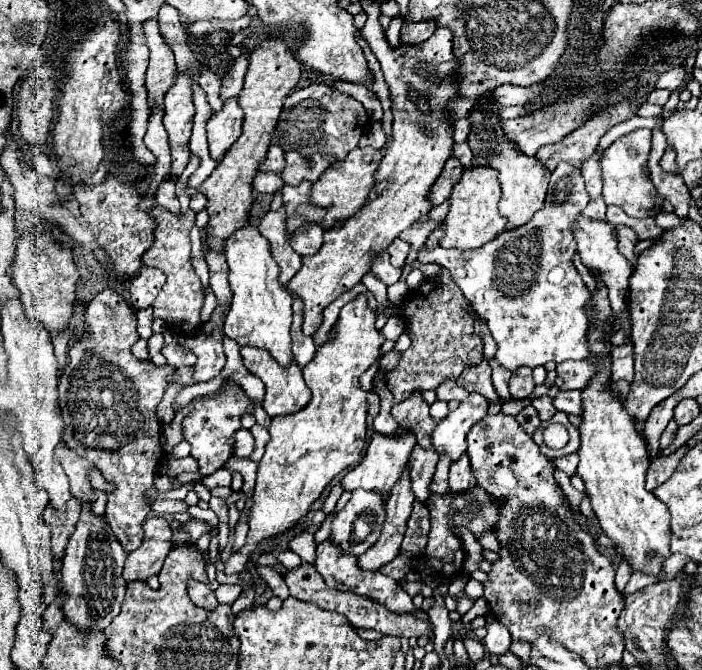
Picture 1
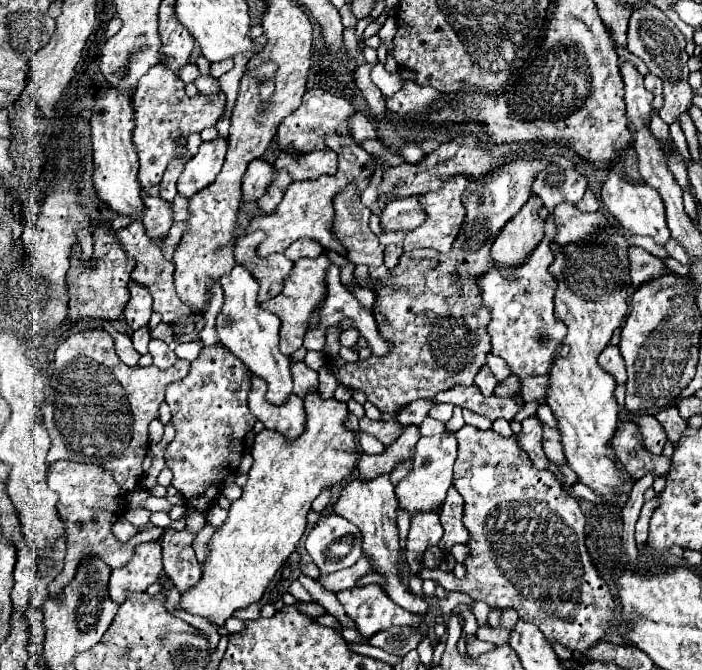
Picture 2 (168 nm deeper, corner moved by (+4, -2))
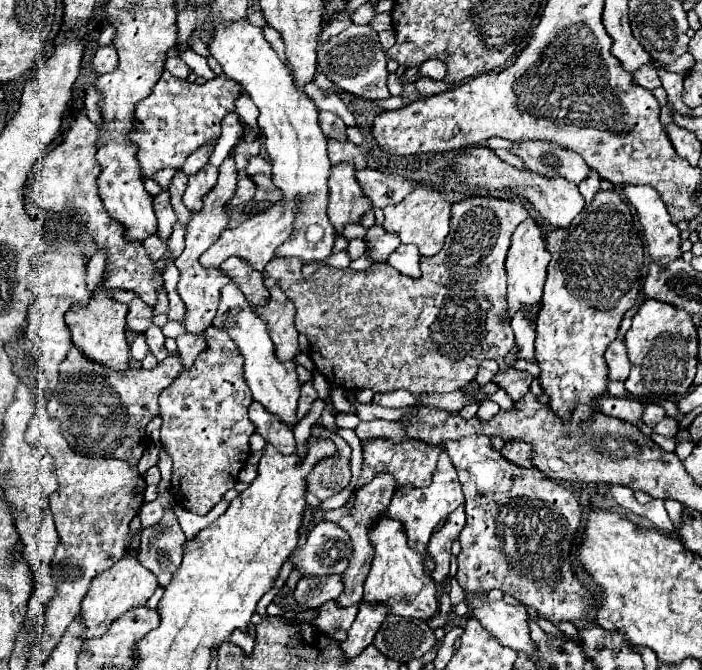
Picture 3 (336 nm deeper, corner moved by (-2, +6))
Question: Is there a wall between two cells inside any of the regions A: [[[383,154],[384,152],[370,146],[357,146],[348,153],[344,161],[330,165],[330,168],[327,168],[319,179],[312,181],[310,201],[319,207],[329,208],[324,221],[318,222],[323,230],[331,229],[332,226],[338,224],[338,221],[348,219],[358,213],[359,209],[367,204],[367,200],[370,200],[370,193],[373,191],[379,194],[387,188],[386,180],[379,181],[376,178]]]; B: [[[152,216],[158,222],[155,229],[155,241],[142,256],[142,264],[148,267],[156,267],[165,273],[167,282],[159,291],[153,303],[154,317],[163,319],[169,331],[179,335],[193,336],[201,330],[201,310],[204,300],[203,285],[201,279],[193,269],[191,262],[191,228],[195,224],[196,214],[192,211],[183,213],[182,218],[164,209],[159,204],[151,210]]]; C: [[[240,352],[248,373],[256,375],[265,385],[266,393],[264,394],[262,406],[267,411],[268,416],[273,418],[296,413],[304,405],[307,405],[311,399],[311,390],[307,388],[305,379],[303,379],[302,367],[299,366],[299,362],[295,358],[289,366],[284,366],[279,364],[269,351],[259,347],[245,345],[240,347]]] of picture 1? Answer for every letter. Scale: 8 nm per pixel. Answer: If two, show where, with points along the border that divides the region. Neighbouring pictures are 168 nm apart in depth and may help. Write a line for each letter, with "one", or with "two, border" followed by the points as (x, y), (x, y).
A: one
B: one
C: one

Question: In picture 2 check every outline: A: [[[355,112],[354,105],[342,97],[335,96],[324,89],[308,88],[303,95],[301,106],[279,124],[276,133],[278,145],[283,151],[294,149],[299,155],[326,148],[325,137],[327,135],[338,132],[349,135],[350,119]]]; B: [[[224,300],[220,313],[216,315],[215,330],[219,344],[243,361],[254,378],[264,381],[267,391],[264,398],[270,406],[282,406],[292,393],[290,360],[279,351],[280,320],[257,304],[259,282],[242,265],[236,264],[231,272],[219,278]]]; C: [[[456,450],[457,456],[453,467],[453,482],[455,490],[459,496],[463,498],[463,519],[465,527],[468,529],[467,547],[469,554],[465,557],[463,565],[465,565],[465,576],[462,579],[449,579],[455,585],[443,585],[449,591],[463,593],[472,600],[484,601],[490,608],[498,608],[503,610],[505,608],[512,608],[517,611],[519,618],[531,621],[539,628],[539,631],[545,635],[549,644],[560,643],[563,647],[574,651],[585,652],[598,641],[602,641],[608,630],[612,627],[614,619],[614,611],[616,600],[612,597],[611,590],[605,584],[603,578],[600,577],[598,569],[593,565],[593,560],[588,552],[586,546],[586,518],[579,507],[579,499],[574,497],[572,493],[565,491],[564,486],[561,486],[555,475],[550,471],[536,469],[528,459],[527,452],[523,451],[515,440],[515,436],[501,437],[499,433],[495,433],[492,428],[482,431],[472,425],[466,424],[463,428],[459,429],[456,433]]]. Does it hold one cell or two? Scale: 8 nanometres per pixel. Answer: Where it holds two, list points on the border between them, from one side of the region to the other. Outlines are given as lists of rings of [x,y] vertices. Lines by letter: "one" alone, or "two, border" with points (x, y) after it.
A: one
B: one
C: one

